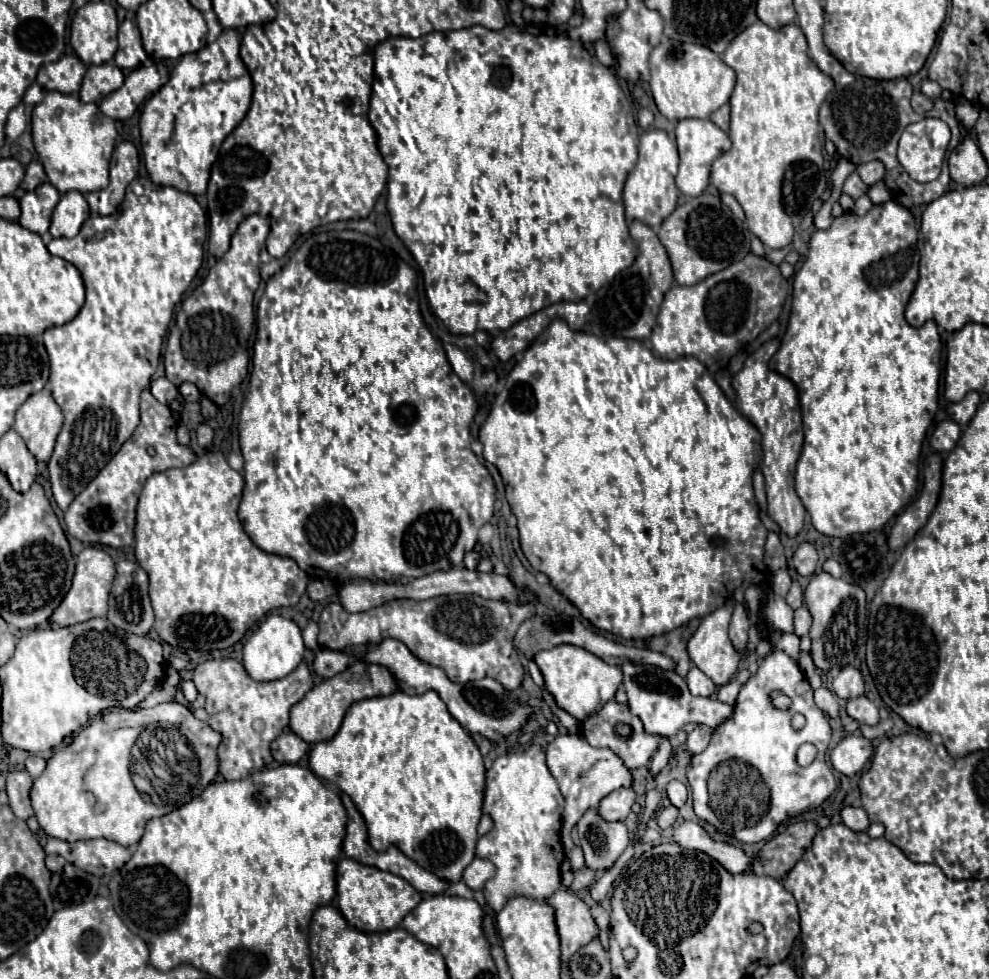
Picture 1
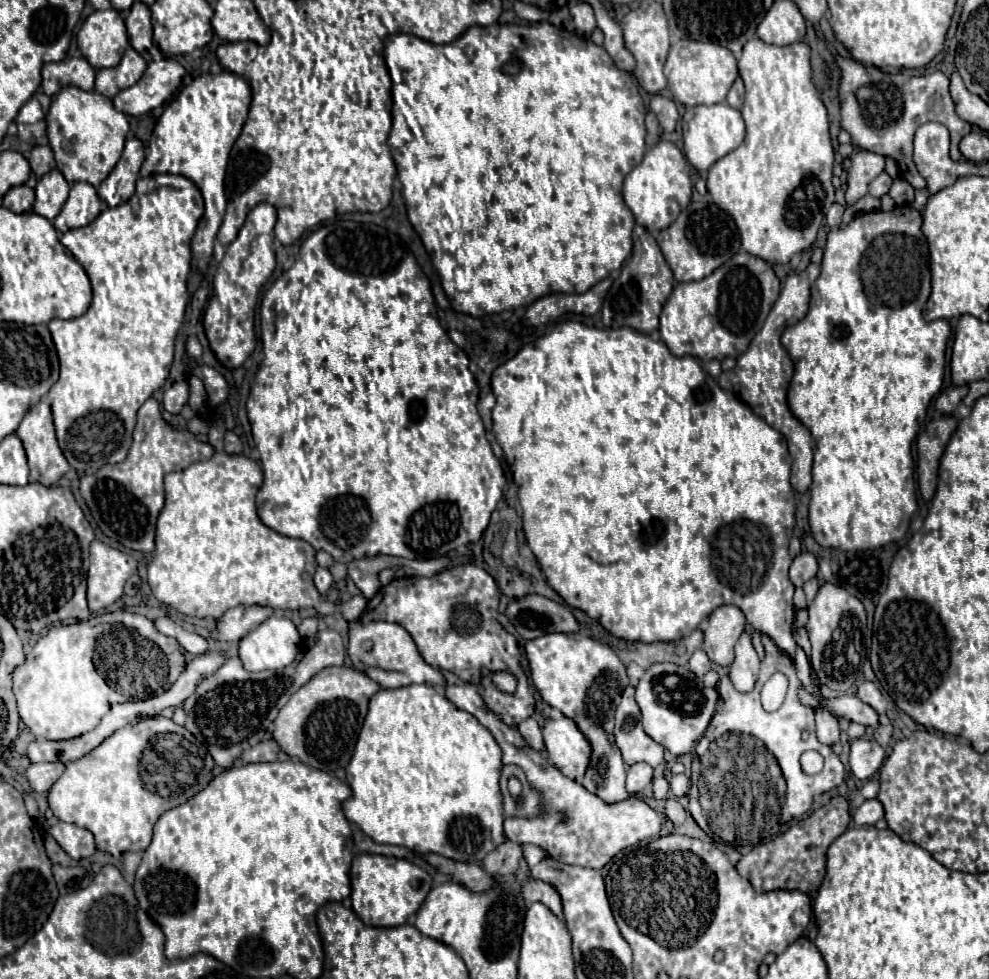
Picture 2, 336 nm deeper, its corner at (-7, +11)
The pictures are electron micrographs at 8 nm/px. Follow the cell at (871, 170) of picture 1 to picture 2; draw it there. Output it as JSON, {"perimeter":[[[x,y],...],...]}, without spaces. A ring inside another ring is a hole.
{"perimeter":[[[861,150],[851,158],[851,166],[847,170],[847,204],[857,202],[859,198],[863,198],[867,194],[867,186],[873,178],[877,178],[881,172],[885,170],[885,158],[869,152],[869,150]]]}

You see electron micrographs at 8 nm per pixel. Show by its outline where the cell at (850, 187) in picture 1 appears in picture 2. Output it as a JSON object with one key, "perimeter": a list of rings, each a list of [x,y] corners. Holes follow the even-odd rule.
{"perimeter":[[[881,172],[871,184],[869,184],[869,194],[875,196],[875,198],[881,198],[889,192],[889,186],[891,186],[893,178],[887,174],[887,172]]]}

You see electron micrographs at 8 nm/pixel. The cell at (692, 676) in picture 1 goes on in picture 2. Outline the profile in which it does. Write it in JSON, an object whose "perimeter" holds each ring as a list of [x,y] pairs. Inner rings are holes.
{"perimeter":[[[697,650],[689,660],[689,668],[693,670],[693,674],[697,674],[697,678],[703,678],[711,670],[711,660],[703,650]]]}

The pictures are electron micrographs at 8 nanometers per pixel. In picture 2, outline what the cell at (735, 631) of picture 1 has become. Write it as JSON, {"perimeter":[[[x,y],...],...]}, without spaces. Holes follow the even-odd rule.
{"perimeter":[[[743,632],[735,646],[735,660],[729,666],[729,680],[733,682],[735,690],[745,694],[753,690],[757,674],[759,674],[759,656],[751,644],[749,632]]]}

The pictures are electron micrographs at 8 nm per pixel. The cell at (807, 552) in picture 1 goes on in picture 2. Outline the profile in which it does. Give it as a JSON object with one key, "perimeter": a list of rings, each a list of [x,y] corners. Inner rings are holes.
{"perimeter":[[[803,552],[799,556],[795,556],[791,568],[789,568],[789,578],[793,582],[793,586],[801,588],[807,580],[817,576],[817,558],[809,552]]]}

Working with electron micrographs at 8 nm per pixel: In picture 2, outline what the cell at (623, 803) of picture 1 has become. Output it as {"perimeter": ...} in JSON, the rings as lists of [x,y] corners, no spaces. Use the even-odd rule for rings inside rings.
{"perimeter":[[[633,764],[627,770],[627,792],[639,794],[653,780],[653,768],[649,764]]]}

